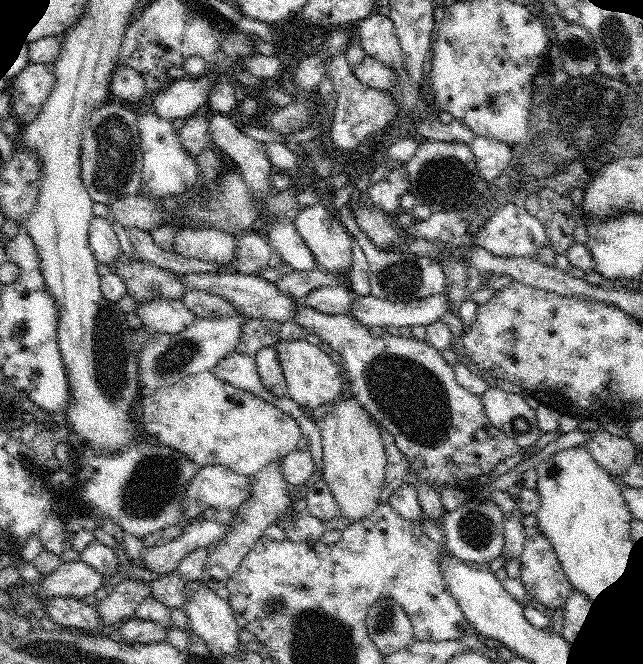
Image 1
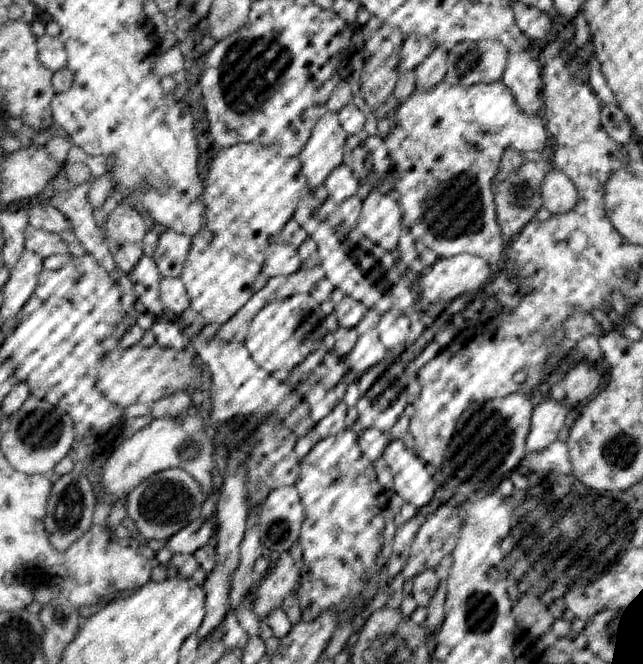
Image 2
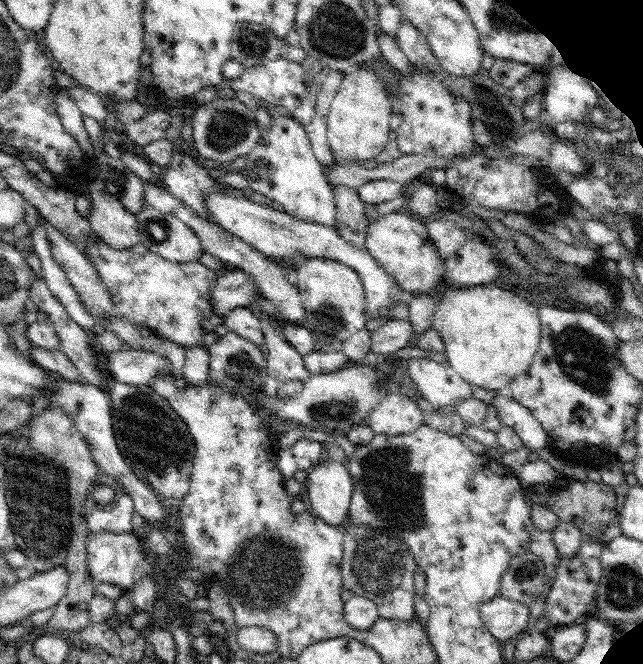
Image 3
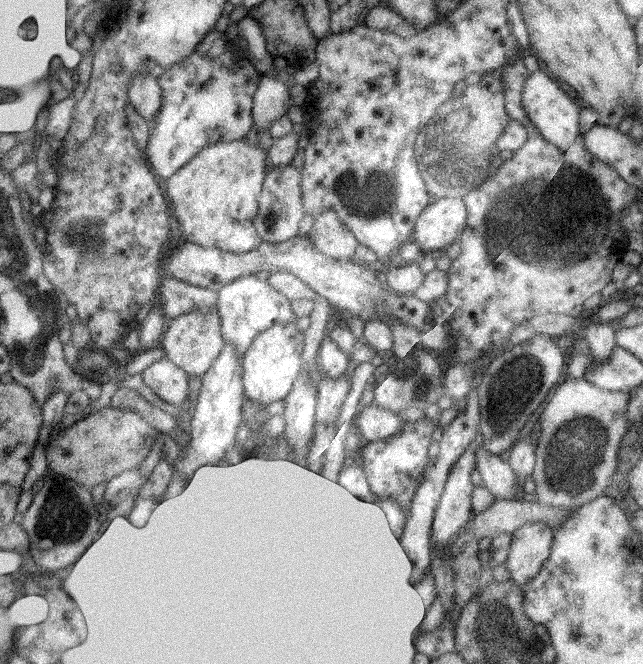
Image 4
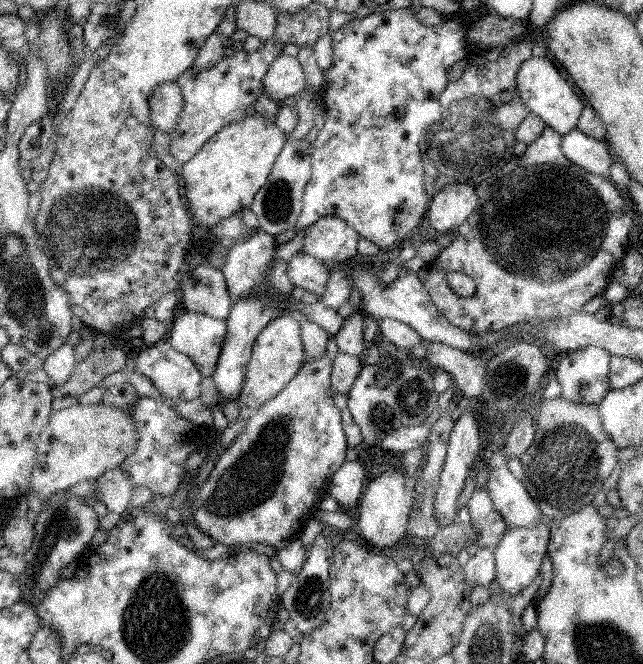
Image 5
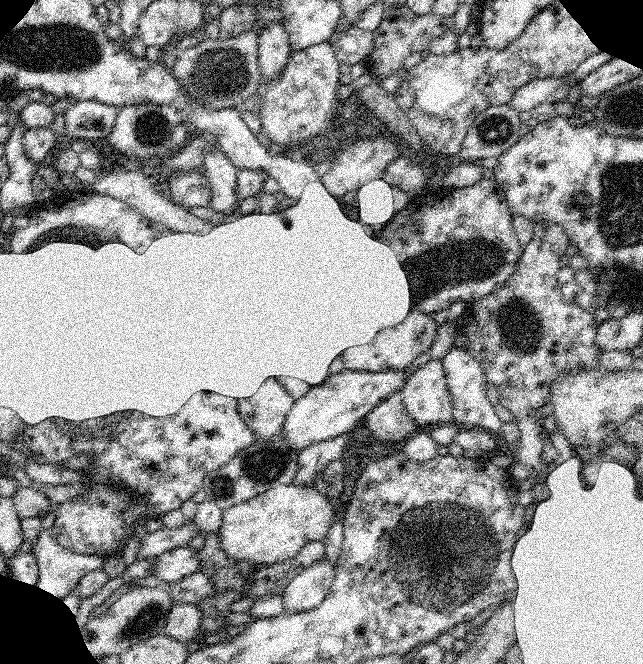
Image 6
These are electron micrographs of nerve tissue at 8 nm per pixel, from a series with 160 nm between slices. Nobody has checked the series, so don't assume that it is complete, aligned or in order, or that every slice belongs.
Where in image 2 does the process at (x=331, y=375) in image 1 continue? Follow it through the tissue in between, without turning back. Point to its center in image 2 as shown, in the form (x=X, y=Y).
(x=282, y=336)

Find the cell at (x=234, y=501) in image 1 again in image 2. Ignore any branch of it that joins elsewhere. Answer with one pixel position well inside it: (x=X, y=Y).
(x=173, y=249)

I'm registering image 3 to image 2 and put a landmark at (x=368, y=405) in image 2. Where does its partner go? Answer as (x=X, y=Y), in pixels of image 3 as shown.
(x=237, y=349)

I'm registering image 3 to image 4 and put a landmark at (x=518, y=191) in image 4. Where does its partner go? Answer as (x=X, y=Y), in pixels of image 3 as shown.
(x=312, y=585)

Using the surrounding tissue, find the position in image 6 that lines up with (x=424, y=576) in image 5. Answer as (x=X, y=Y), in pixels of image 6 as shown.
(x=391, y=77)

